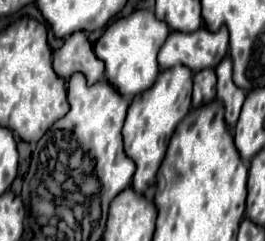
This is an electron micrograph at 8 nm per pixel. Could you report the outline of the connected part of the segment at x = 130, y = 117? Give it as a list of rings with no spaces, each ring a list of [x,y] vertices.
[[[174,65],[162,69],[156,77],[156,83],[130,101],[122,135],[126,155],[136,163],[136,173],[132,179],[134,191],[144,193],[150,185],[154,185],[156,171],[166,151],[166,141],[170,139],[170,133],[174,133],[182,117],[186,117],[186,113],[190,111],[190,95],[192,95],[192,71],[186,69],[186,65]]]

